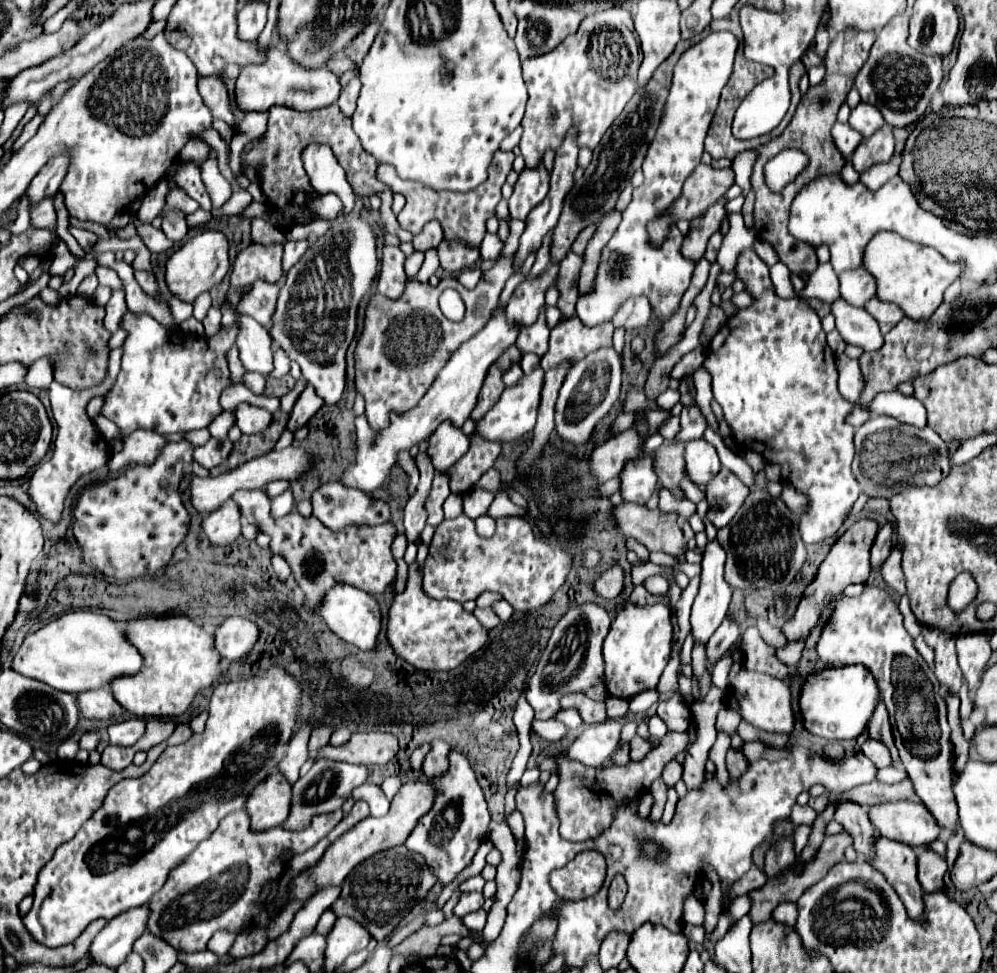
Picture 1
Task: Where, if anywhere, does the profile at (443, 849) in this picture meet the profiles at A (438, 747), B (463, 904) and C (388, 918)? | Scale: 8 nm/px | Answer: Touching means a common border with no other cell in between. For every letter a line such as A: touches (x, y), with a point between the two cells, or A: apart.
A: touches (445, 770)
B: apart
C: touches (424, 860)

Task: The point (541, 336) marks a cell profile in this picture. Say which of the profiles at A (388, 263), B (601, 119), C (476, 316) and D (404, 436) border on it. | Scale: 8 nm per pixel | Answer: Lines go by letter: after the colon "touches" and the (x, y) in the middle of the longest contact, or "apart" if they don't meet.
A: apart
B: apart
C: apart
D: touches (517, 336)

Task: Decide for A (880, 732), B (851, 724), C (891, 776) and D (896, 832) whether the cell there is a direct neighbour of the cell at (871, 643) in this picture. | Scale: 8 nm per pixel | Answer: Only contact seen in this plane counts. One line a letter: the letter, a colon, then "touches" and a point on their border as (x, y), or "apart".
A: touches (892, 731)
B: touches (867, 669)
C: touches (904, 768)
D: touches (933, 815)

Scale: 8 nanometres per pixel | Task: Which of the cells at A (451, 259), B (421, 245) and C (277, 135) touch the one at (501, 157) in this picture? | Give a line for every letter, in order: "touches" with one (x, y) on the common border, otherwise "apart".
A: touches (461, 240)
B: touches (440, 227)
C: touches (382, 181)

